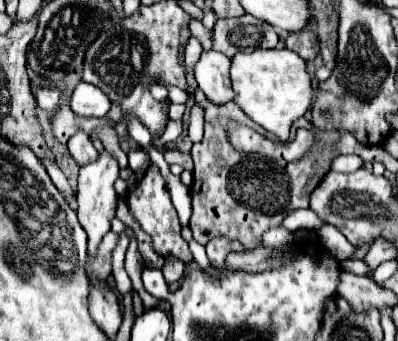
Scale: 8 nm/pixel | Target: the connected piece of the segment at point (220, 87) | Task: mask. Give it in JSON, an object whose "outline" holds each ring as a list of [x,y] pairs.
{"outline":[[[207,51],[195,65],[195,79],[199,89],[207,95],[207,99],[215,105],[225,105],[235,99],[229,79],[231,59],[217,51]]]}

